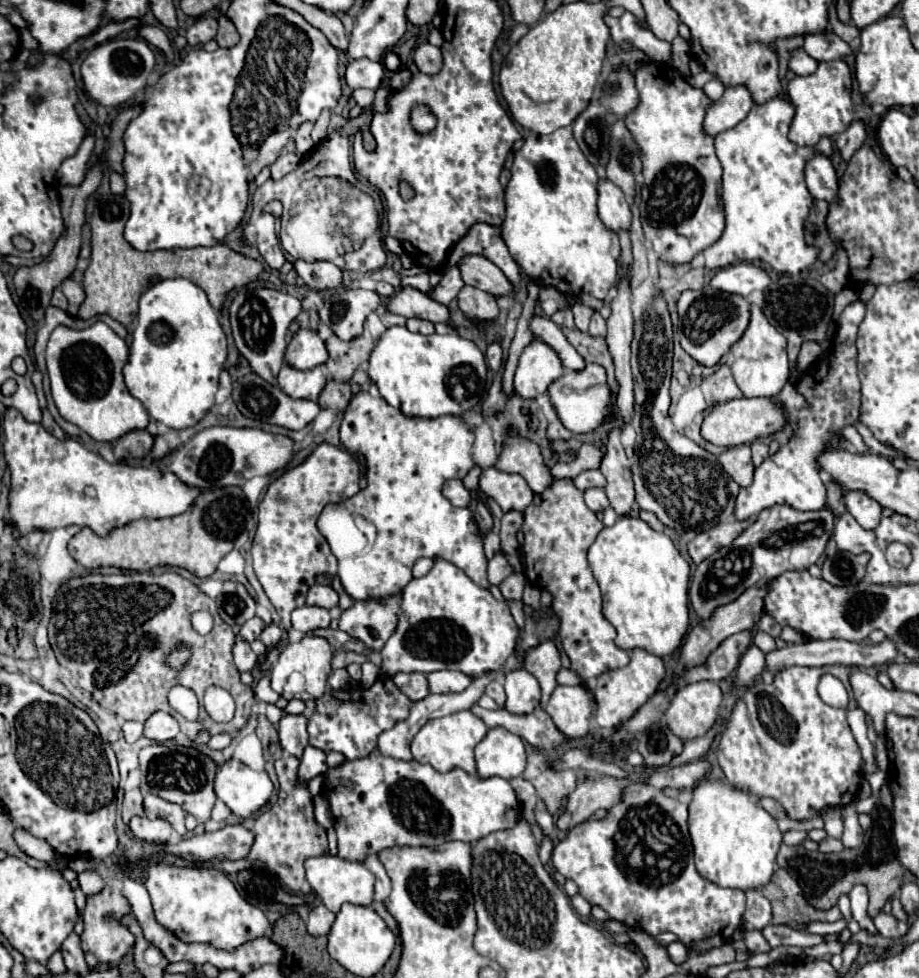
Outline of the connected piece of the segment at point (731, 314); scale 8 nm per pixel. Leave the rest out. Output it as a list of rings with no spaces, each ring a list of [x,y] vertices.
[[[685,291],[679,299],[679,323],[683,351],[697,363],[713,367],[745,331],[745,325],[749,323],[749,301],[745,297],[723,291]]]

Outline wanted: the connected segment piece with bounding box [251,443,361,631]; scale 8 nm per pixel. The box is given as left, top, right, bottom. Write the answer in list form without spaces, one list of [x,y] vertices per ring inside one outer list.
[[[321,443],[303,465],[289,469],[275,479],[259,505],[259,527],[251,547],[253,571],[281,615],[285,631],[291,629],[293,609],[305,605],[309,587],[331,585],[337,575],[337,559],[325,537],[321,537],[315,521],[329,501],[353,497],[359,491],[359,477],[359,463],[349,451]]]

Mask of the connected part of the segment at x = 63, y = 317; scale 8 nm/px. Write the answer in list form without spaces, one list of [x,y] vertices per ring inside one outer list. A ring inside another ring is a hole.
[[[47,307],[47,311],[45,311],[45,323],[43,323],[43,327],[37,331],[37,339],[35,339],[33,351],[35,351],[35,363],[37,363],[37,369],[39,369],[39,371],[43,373],[43,377],[45,377],[45,393],[47,393],[49,405],[51,405],[51,395],[49,395],[47,375],[45,375],[45,373],[47,373],[47,369],[45,369],[45,345],[47,345],[49,335],[51,335],[53,329],[59,327],[59,325],[73,327],[73,329],[85,329],[85,327],[89,327],[91,323],[93,323],[93,319],[91,319],[91,321],[83,321],[83,319],[77,319],[77,317],[67,315],[65,311],[57,309],[57,307]]]

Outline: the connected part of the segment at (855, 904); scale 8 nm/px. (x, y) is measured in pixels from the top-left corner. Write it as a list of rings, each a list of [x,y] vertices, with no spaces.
[[[855,885],[855,887],[851,889],[851,893],[849,893],[849,899],[851,899],[853,919],[855,919],[863,929],[867,929],[867,931],[871,931],[871,933],[877,933],[871,917],[867,915],[867,903],[869,903],[867,887],[865,887],[865,885]]]

